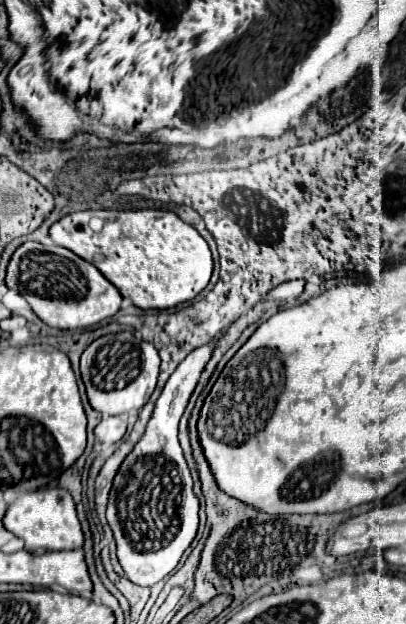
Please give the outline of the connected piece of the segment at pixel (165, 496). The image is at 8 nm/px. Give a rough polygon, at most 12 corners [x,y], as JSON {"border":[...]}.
{"border":[[213,355],[165,383],[107,505],[125,575],[153,587],[199,525],[177,439]]}

